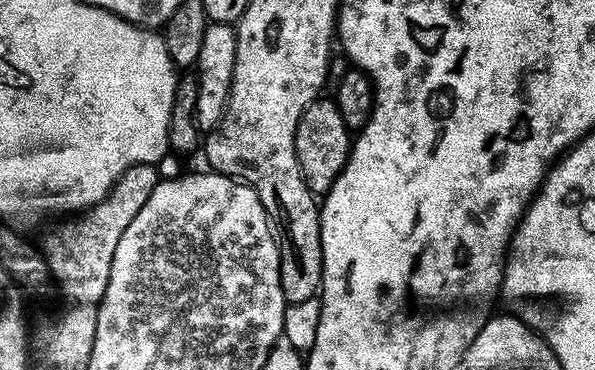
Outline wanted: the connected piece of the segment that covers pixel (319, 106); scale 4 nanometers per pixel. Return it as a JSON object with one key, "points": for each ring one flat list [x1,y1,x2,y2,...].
{"points":[[314,100,304,108,294,135,298,167,302,171,306,187,313,195,323,195,330,191,332,180,348,162,354,140,353,134,346,127,346,119,342,119,342,111,338,111,335,100,324,100]]}

